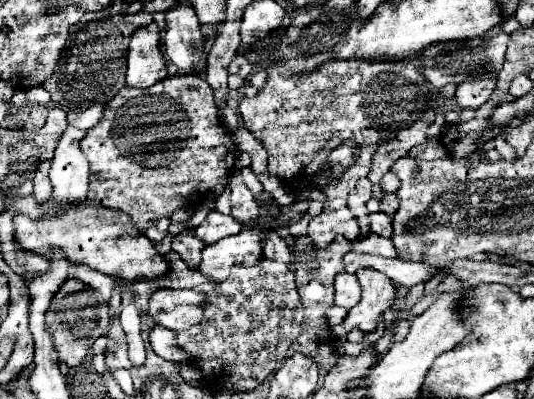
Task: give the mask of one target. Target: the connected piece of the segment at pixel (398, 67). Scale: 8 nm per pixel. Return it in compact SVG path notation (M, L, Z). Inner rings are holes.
M347 59L347 61L325 61L319 65L313 73L291 77L291 69L285 63L273 63L269 67L269 79L267 85L259 91L255 99L241 99L239 113L243 117L243 125L261 141L261 145L267 149L269 155L269 173L277 175L289 191L311 187L313 179L317 179L317 171L321 171L321 163L325 163L329 151L337 147L337 143L343 143L345 139L353 139L355 143L361 143L361 155L357 155L357 163L345 171L345 177L341 177L341 183L329 183L325 187L325 207L321 215L317 215L309 223L309 235L315 243L315 247L327 247L337 235L347 237L349 241L357 239L357 219L353 219L349 207L347 207L347 195L355 187L355 183L361 177L367 177L371 167L371 155L373 151L393 135L401 127L409 127L409 123L415 123L431 105L429 93L427 93L427 81L423 73L419 71L417 61L403 59L403 61L385 61L385 59Z

